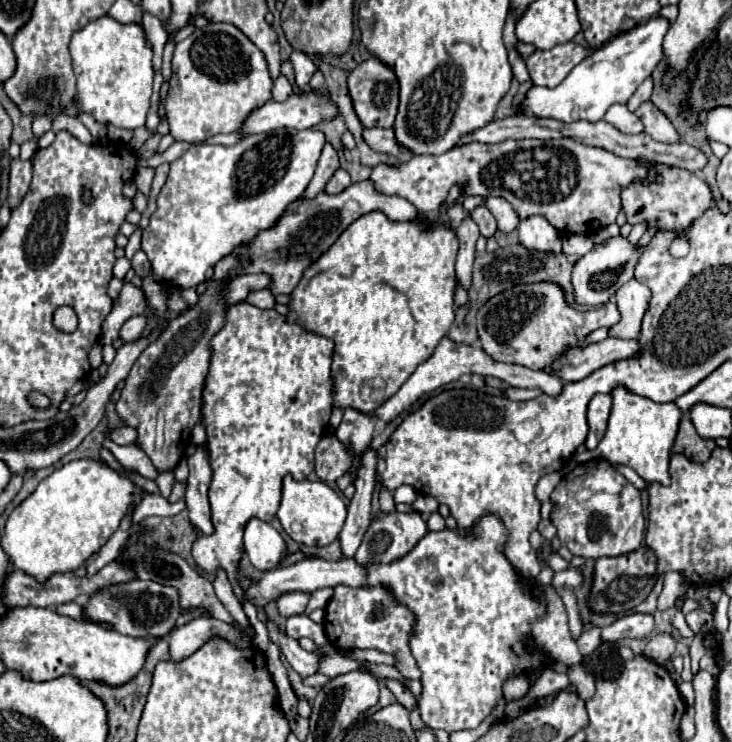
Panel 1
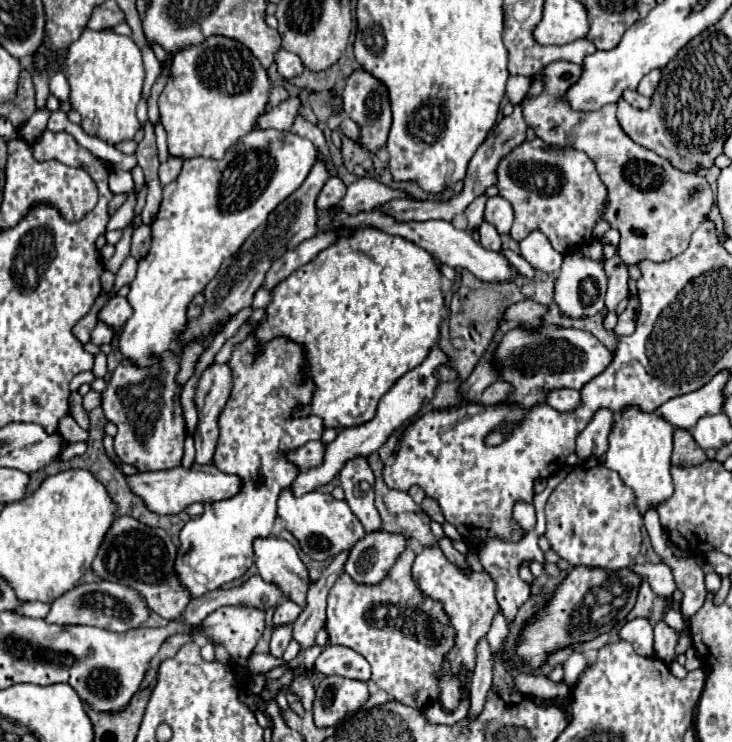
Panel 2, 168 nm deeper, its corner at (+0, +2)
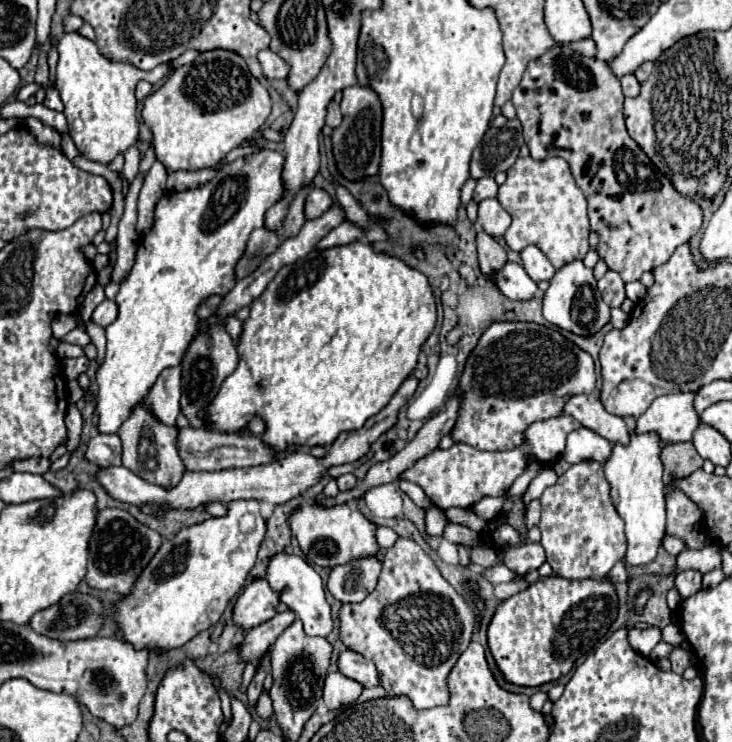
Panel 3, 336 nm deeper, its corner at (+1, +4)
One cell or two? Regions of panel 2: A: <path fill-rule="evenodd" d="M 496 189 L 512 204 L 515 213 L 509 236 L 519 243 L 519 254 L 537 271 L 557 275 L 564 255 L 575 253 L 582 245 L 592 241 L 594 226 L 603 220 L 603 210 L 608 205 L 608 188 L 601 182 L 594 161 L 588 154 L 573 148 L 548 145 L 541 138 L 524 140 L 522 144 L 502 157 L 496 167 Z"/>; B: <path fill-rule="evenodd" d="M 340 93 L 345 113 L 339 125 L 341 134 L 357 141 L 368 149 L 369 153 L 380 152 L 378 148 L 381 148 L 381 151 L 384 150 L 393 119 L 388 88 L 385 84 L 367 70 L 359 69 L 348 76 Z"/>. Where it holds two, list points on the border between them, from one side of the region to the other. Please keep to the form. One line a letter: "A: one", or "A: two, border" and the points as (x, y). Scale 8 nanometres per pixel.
A: two, border (518, 242), (532, 229), (538, 229), (551, 245), (563, 255)
B: two, border (344, 116), (349, 117), (359, 127), (360, 135), (357, 140)

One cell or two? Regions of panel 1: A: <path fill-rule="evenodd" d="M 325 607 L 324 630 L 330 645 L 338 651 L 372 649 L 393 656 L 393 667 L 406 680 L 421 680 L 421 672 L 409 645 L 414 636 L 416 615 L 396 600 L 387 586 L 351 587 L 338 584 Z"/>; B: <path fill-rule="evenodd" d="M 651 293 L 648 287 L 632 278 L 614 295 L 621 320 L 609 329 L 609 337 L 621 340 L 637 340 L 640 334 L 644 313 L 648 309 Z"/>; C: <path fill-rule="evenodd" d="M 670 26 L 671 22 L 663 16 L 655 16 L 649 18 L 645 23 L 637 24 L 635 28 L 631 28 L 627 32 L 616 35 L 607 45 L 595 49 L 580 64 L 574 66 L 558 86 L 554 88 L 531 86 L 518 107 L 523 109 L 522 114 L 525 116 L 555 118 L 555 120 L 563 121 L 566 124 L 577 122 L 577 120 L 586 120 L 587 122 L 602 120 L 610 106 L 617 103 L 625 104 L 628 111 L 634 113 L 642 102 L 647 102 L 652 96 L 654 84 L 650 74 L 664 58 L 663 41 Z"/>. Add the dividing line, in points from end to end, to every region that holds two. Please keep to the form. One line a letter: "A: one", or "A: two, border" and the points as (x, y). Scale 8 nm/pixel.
A: one
B: one
C: two, border (649, 77), (633, 92), (626, 104)

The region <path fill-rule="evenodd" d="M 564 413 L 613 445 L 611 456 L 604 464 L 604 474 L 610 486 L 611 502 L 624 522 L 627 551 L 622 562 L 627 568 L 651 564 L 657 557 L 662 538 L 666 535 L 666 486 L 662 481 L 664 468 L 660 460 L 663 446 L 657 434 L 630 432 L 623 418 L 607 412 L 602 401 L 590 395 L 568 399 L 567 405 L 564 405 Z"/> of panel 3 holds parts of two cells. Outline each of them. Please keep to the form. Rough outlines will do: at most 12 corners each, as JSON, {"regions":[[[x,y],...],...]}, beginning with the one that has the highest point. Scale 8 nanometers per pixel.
{"regions":[[[573,396],[564,413],[612,445],[628,445],[624,419],[599,398]],[[631,431],[604,464],[627,568],[666,535],[657,434]]]}

